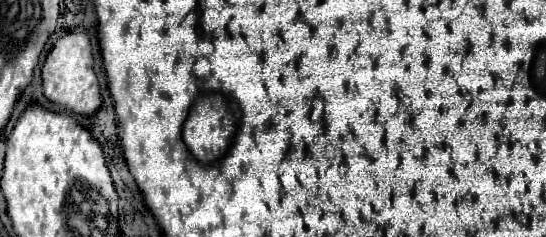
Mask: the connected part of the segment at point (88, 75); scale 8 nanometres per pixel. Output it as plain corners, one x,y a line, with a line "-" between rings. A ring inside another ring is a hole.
87,33
63,35
49,51
45,65
41,69
41,75
43,75
43,95
51,103
61,105
67,111
73,111
77,115
93,115
101,107
101,91
93,71
91,41

